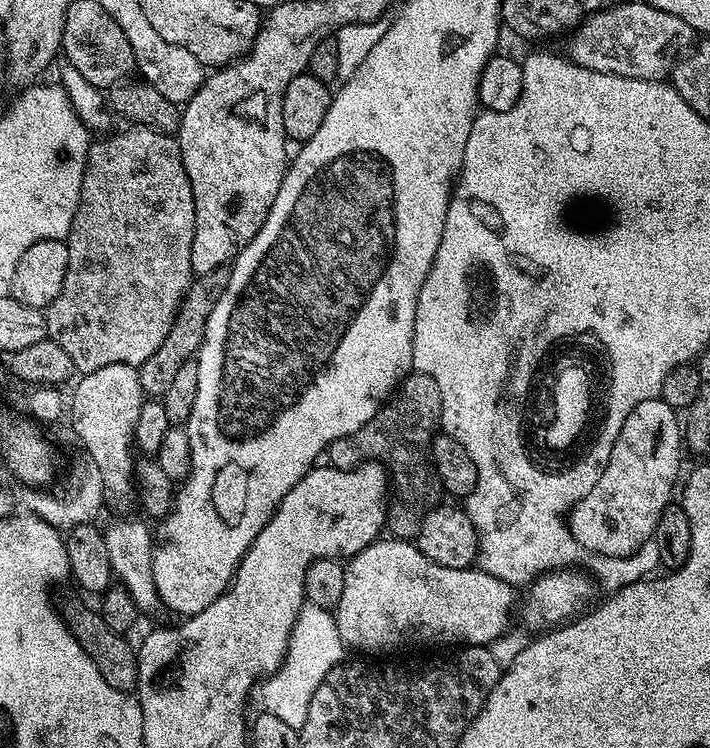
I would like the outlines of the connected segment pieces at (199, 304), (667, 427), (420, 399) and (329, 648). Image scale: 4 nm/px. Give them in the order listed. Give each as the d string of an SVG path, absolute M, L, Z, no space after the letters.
M223 267L193 279L162 346L158 346L158 350L154 350L154 354L150 354L150 358L146 358L146 362L142 362L138 366L138 382L142 382L145 397L164 397L166 389L170 387L181 366L186 366L186 362L199 353L200 343L204 340L210 314L214 314L214 306L218 302L218 298L222 298L228 285L228 273L229 269Z
M657 398L634 406L634 410L630 410L630 414L622 420L622 430L608 453L602 478L598 478L598 483L591 488L590 494L581 498L570 513L572 536L585 553L628 558L631 557L631 552L632 555L639 553L652 540L662 510L666 510L673 499L672 487L675 486L676 479L677 484L681 479L682 420L676 416L679 416L677 409Z
M411 371L384 405L377 408L374 418L354 434L343 436L326 446L326 460L333 468L341 468L349 472L357 464L375 462L383 464L391 483L394 485L394 496L408 512L389 511L386 517L386 528L393 537L412 538L420 529L421 514L429 508L435 508L442 500L440 480L436 477L436 469L432 466L432 437L437 435L440 423L440 407L442 398L438 390L438 382L425 372Z
M305 603L292 627L288 639L288 650L279 668L264 685L261 683L260 700L263 711L274 714L274 718L282 718L286 726L294 726L299 730L306 722L306 714L310 710L310 698L314 698L314 690L345 659L346 645L338 634L336 617L329 609Z

